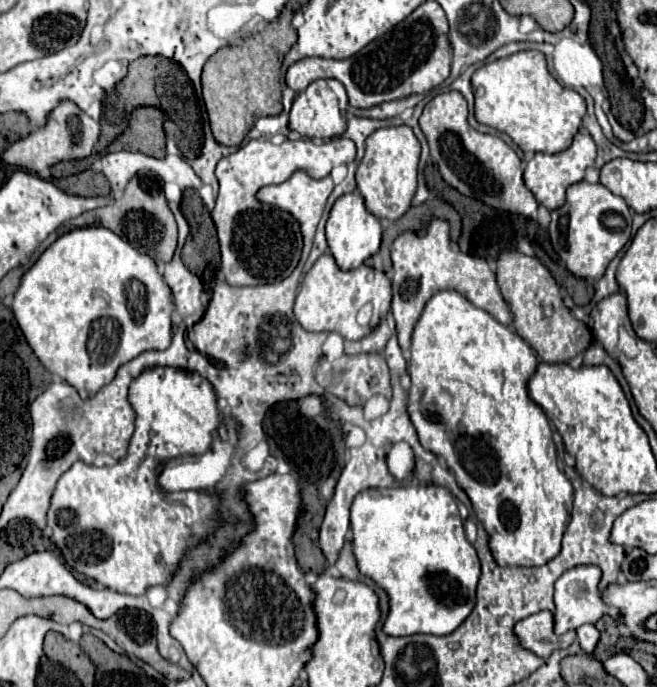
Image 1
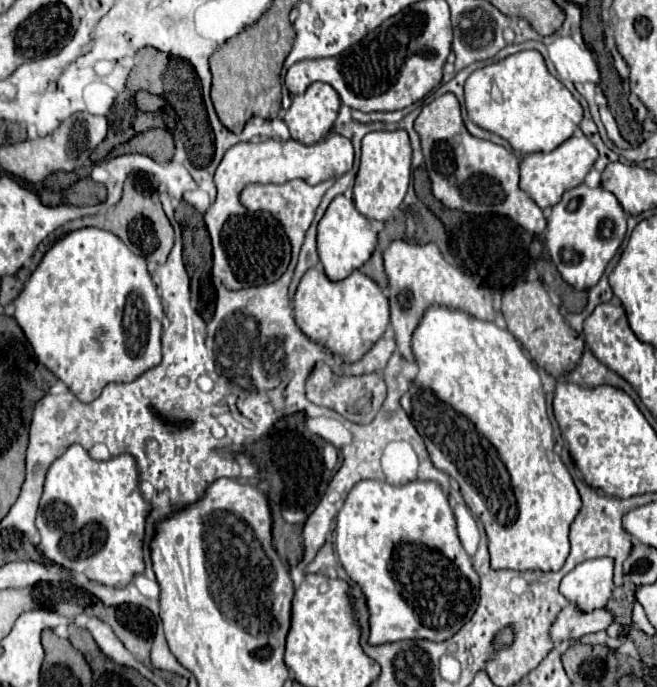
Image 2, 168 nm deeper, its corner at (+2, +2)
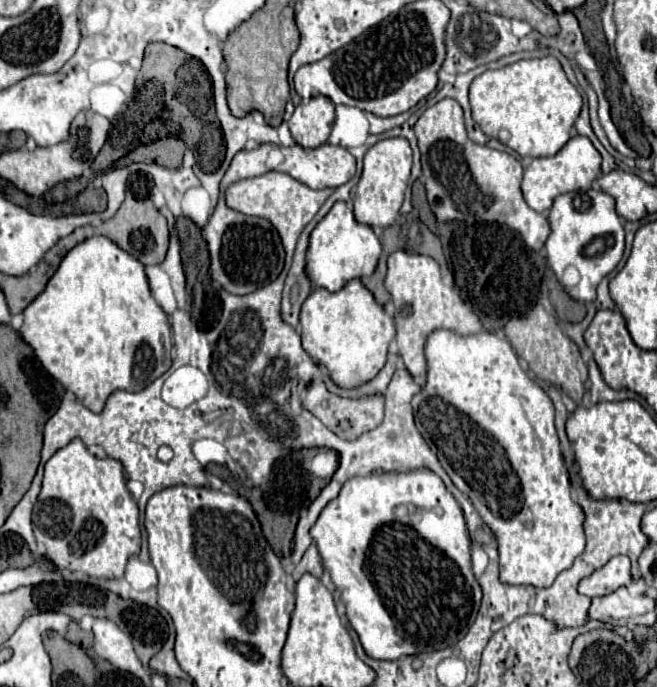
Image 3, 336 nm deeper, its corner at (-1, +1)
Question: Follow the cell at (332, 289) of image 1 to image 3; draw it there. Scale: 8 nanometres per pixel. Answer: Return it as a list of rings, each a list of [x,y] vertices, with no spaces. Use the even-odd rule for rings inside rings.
[[[359,278],[347,282],[339,292],[313,288],[301,308],[301,340],[305,352],[329,370],[329,378],[345,390],[373,380],[385,366],[389,344],[395,338],[393,318],[379,306]]]

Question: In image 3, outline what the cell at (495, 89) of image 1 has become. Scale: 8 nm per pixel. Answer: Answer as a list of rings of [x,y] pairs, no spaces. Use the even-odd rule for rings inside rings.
[[[555,56],[519,60],[497,70],[485,70],[471,82],[469,100],[473,120],[487,136],[499,138],[499,132],[507,130],[507,146],[519,156],[531,158],[557,154],[571,138],[571,128],[581,112],[581,94],[567,80]]]

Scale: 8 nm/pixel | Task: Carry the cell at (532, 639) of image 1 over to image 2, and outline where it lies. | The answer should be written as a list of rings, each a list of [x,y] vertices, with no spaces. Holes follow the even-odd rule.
[[[566,605],[552,623],[550,637],[554,643],[560,641],[578,641],[588,633],[606,629],[614,617],[606,609],[594,609],[592,613],[580,613],[574,605]]]

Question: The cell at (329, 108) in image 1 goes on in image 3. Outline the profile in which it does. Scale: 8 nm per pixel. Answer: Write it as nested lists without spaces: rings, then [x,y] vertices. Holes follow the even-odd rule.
[[[315,96],[309,102],[301,102],[295,108],[289,120],[289,130],[299,146],[311,150],[329,140],[333,120],[335,120],[333,102],[325,96]]]

